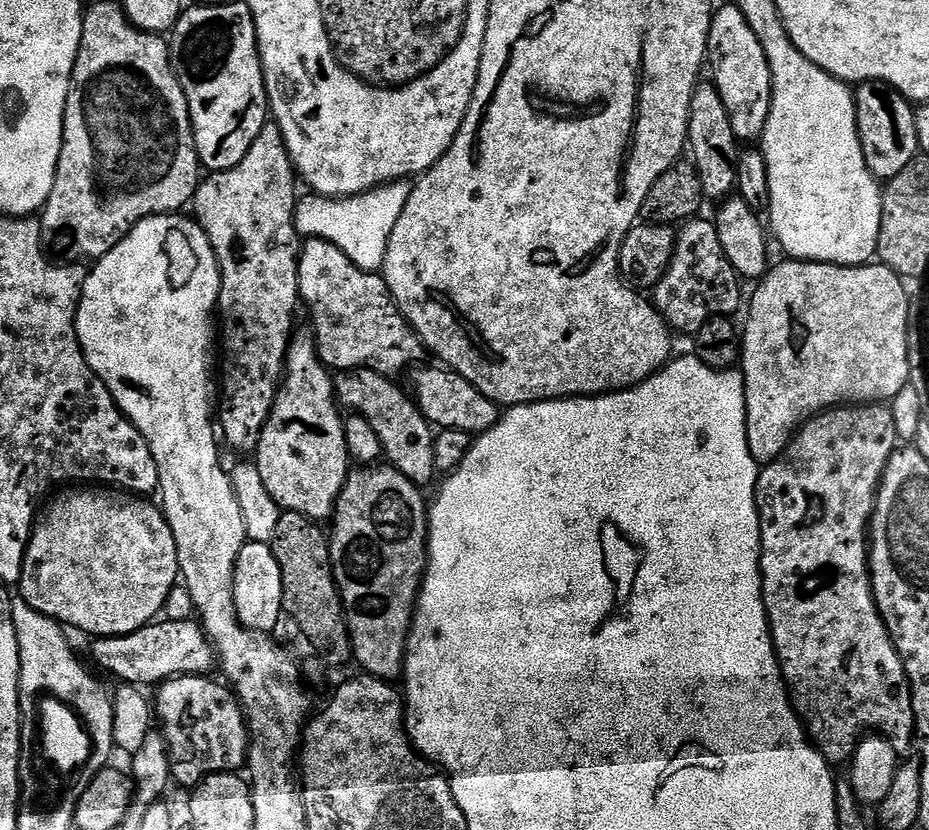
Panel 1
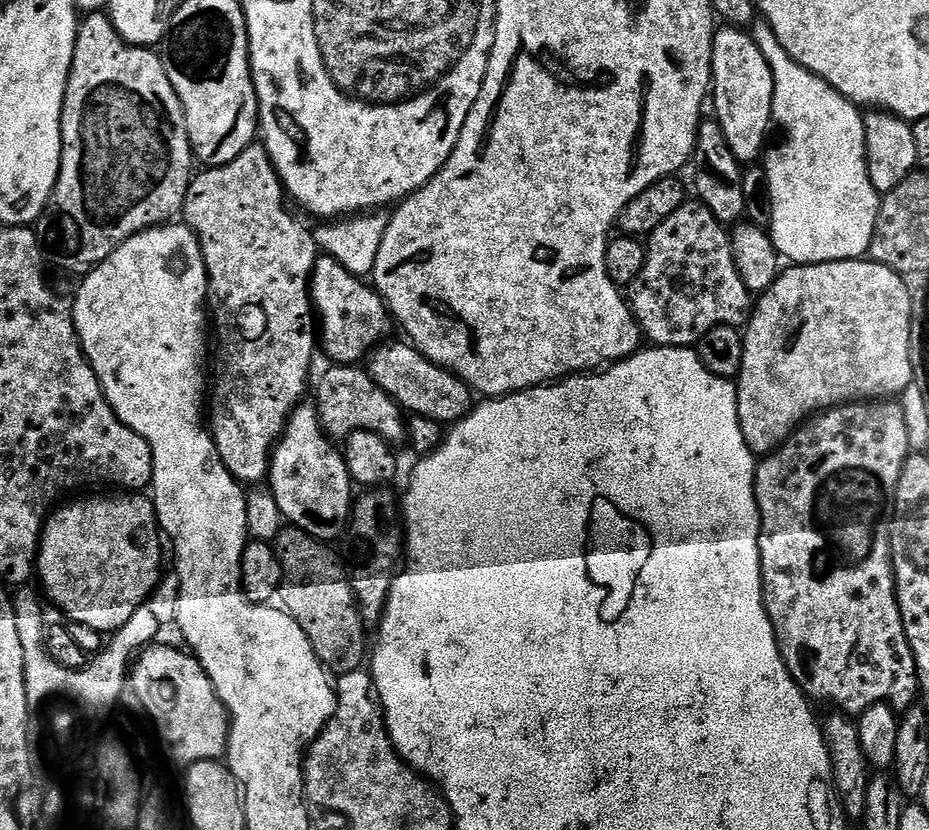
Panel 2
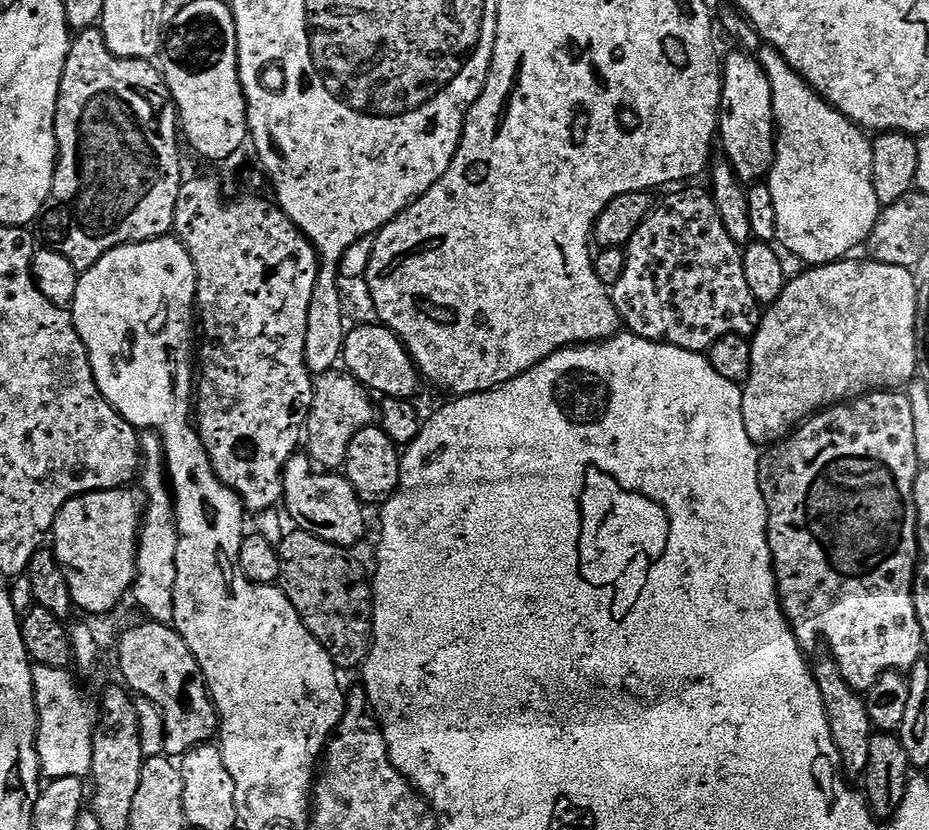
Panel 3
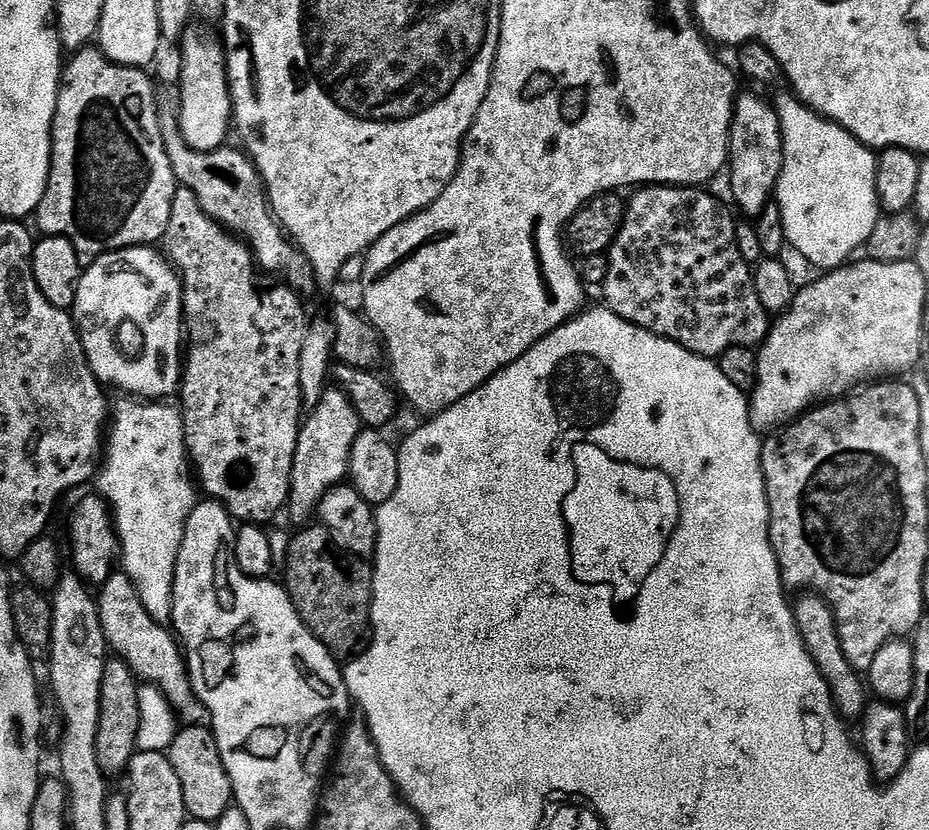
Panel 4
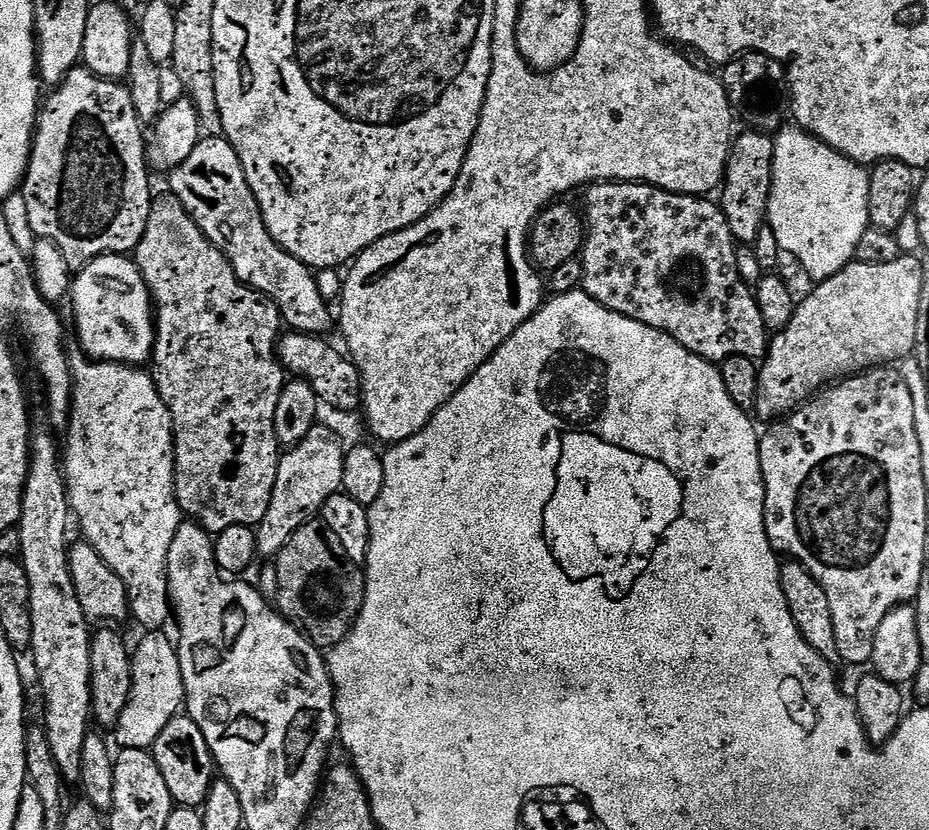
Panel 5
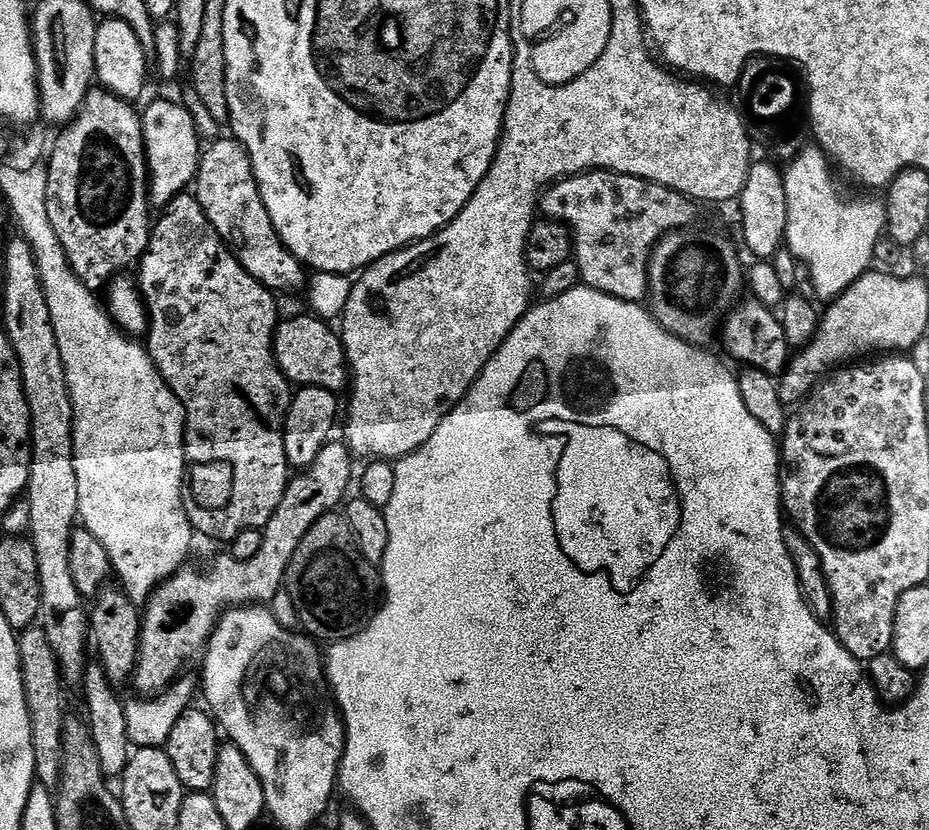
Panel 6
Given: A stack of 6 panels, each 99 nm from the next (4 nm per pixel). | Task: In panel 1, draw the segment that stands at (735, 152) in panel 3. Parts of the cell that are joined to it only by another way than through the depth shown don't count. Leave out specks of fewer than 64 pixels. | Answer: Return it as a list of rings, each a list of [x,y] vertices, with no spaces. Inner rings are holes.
[[[728,2],[725,8],[717,7],[712,13],[706,64],[709,69],[712,67],[711,83],[716,85],[718,94],[722,98],[722,106],[726,106],[726,114],[730,114],[730,126],[734,128],[737,141],[759,141],[766,130],[766,118],[770,118],[772,105],[770,62],[766,58],[766,50],[762,50],[762,42],[758,42],[758,34],[750,30],[750,22],[746,22],[742,10],[736,7],[735,3]]]

